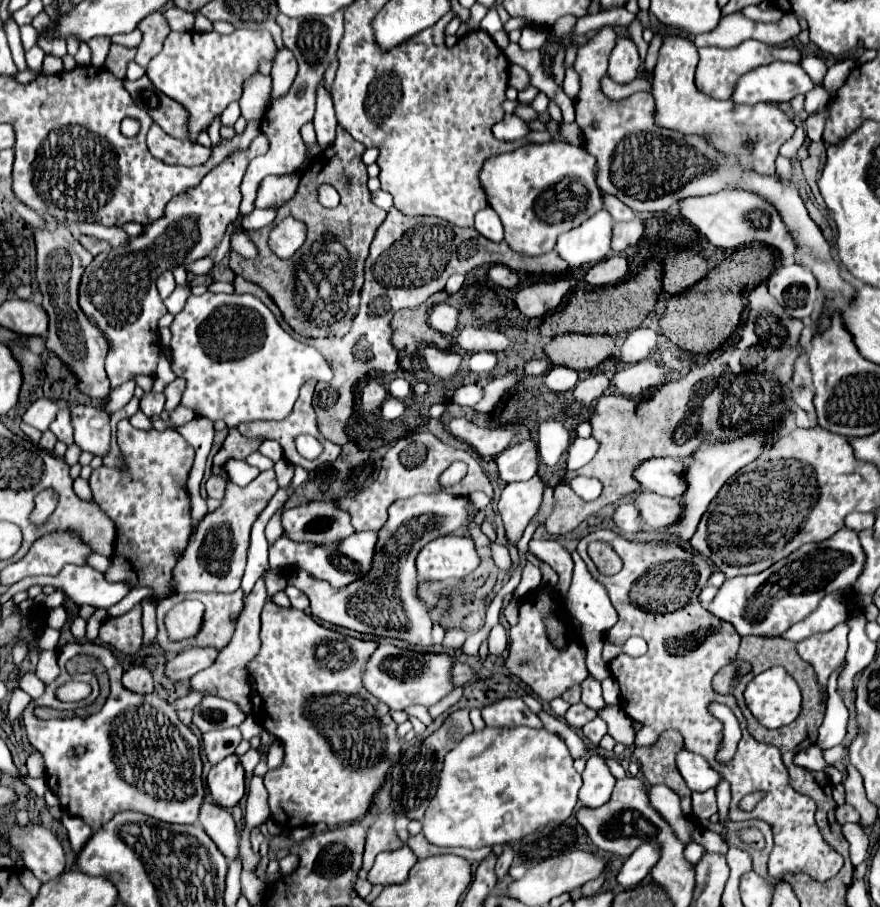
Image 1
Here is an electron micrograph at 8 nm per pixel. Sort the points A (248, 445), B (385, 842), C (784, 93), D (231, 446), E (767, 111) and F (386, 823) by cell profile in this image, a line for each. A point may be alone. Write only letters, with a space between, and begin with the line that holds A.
A D
B F
C
E

